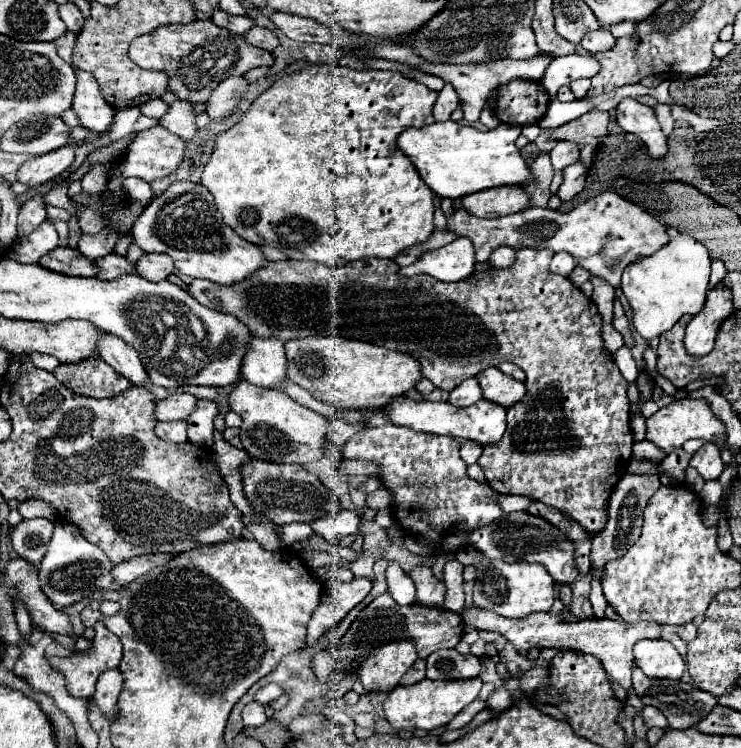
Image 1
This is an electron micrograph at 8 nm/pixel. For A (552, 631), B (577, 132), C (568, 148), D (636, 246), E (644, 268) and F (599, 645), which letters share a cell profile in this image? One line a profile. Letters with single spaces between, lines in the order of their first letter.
A F
B
C
D
E

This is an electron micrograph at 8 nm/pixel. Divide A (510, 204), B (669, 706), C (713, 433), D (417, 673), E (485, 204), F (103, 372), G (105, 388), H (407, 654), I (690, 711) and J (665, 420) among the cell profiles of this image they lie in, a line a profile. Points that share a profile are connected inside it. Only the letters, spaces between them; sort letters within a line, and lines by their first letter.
A E
B I
C J
D
F G
H

